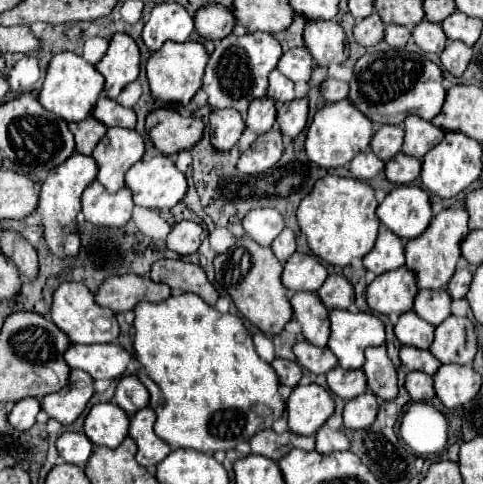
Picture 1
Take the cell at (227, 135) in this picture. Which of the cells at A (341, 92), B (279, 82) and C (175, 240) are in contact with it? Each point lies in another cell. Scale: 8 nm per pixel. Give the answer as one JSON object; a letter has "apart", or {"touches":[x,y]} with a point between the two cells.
{"A":"apart","B":"apart","C":"apart"}

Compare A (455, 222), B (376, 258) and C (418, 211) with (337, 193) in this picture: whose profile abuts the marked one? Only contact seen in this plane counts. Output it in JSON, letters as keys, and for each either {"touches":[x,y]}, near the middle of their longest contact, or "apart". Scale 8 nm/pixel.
{"A":"apart","B":{"touches":[374,243]},"C":{"touches":[377,216]}}

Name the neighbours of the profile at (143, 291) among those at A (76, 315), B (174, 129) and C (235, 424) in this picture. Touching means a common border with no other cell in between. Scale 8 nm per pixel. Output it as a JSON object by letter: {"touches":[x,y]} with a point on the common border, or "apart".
{"A":{"touches":[102,305]},"B":"apart","C":{"touches":[151,302]}}

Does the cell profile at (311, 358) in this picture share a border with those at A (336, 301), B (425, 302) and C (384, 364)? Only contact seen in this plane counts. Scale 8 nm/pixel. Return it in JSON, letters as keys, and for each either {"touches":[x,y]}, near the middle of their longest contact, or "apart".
{"A":"apart","B":"apart","C":"apart"}

